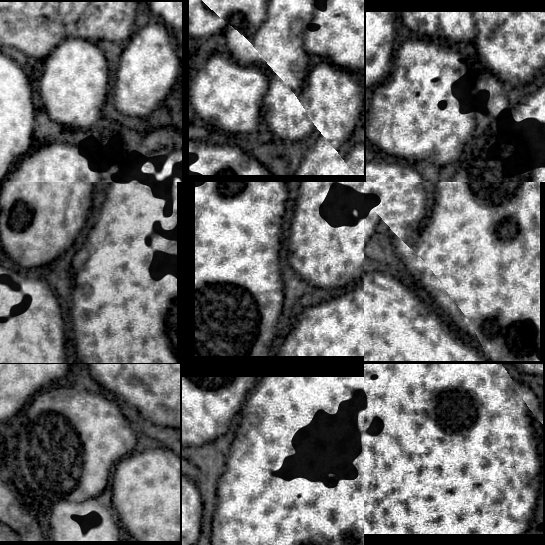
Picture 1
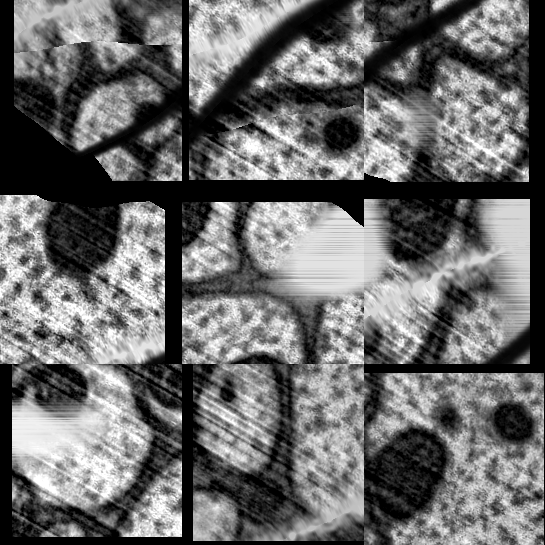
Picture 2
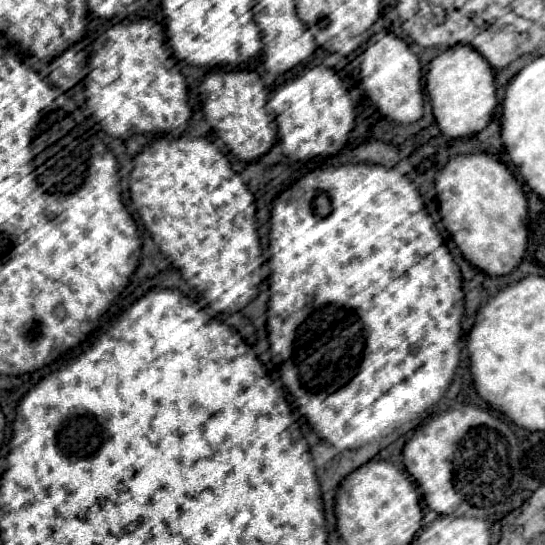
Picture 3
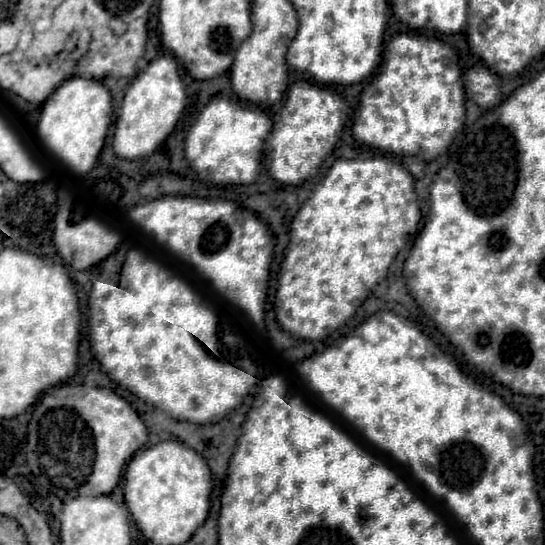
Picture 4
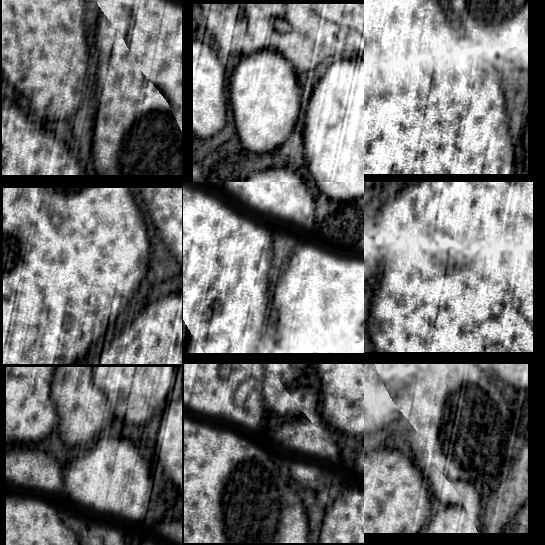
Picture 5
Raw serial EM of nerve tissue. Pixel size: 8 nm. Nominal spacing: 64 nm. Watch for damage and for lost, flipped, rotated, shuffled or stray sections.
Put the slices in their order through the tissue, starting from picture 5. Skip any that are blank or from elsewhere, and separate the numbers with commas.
5, 3, 2, 4, 1

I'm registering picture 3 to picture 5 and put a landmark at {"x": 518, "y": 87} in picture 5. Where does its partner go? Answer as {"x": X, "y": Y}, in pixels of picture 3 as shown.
{"x": 329, "y": 458}

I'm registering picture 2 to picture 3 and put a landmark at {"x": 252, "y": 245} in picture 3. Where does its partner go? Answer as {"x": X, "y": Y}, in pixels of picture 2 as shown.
{"x": 448, "y": 340}

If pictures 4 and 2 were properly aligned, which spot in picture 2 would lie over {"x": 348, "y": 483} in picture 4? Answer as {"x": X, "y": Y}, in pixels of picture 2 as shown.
{"x": 63, "y": 318}

